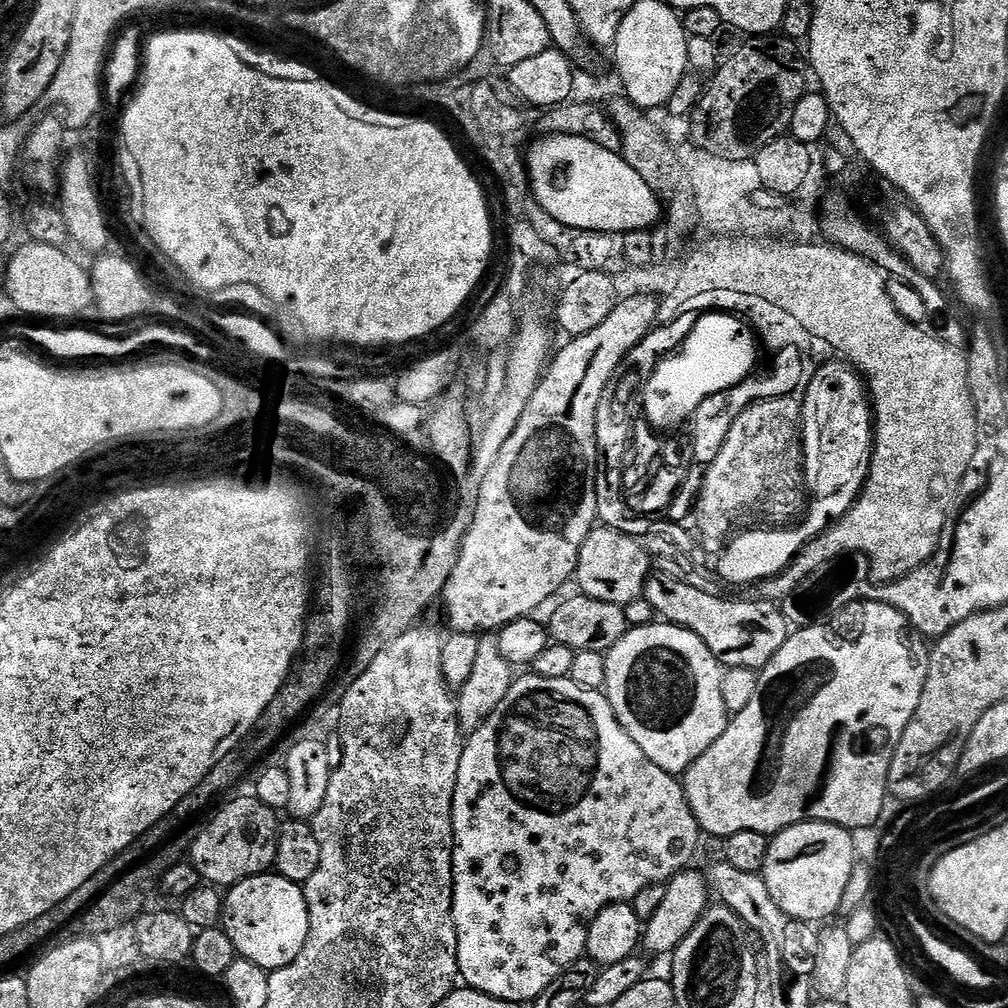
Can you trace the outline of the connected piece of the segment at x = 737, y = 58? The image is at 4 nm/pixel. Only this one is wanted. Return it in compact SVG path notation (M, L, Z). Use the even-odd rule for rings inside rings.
M769 34L747 42L716 68L712 85L707 85L690 120L696 127L695 142L720 158L756 157L762 146L789 131L794 110L806 94L806 64L801 49L796 49L797 41L783 34Z

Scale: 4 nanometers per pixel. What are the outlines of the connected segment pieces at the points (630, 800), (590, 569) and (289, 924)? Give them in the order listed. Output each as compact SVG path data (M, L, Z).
M535 674L527 675L517 675L513 679L510 690L506 690L506 698L502 698L502 702L498 702L498 706L494 706L492 713L476 727L475 732L465 739L462 758L458 766L458 782L454 790L454 802L452 803L452 838L454 841L452 845L452 917L458 938L458 966L460 967L458 976L467 987L476 988L499 1000L512 1000L518 1006L523 1005L523 1000L525 1002L536 1000L538 994L542 994L542 990L546 990L546 986L550 986L550 982L554 982L554 978L561 976L564 971L573 967L576 961L585 955L588 947L588 925L606 905L615 902L631 902L646 886L667 882L676 873L685 871L691 865L688 863L695 858L696 847L700 844L700 836L702 837L700 823L694 818L692 807L688 805L688 800L684 796L683 783L673 773L662 770L650 758L646 758L646 754L642 754L638 742L634 742L634 738L630 738L630 734L618 722L607 695L603 691L595 692L592 688L583 688L582 685L575 684L575 679L572 678L542 678Z
M597 526L582 546L574 580L580 583L579 591L583 595L625 606L643 597L644 584L649 575L649 554L635 535L620 532L616 528Z
M279 874L246 876L227 889L223 897L222 927L234 942L237 953L243 959L253 960L258 966L269 970L285 968L294 962L308 936L308 898L305 889Z

